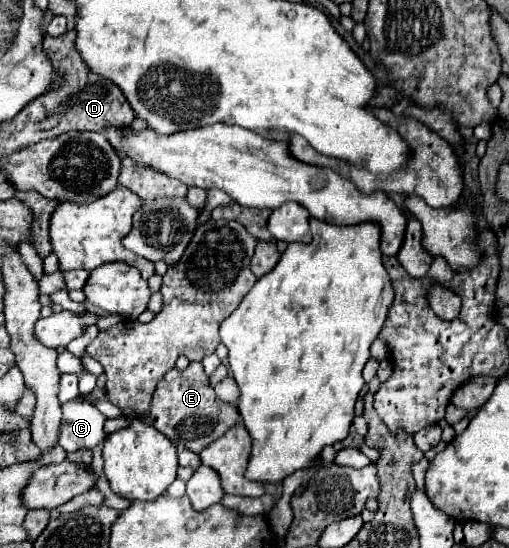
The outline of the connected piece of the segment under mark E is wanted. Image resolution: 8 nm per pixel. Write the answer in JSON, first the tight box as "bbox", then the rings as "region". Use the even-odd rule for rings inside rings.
{"bbox":[149,361,239,453],"region":[[[195,361],[195,363],[189,363],[185,371],[169,369],[163,375],[153,395],[149,419],[153,427],[159,429],[175,445],[183,443],[193,453],[199,453],[239,421],[239,411],[235,409],[235,405],[217,399],[209,383],[209,377],[203,371],[203,365]]]}

